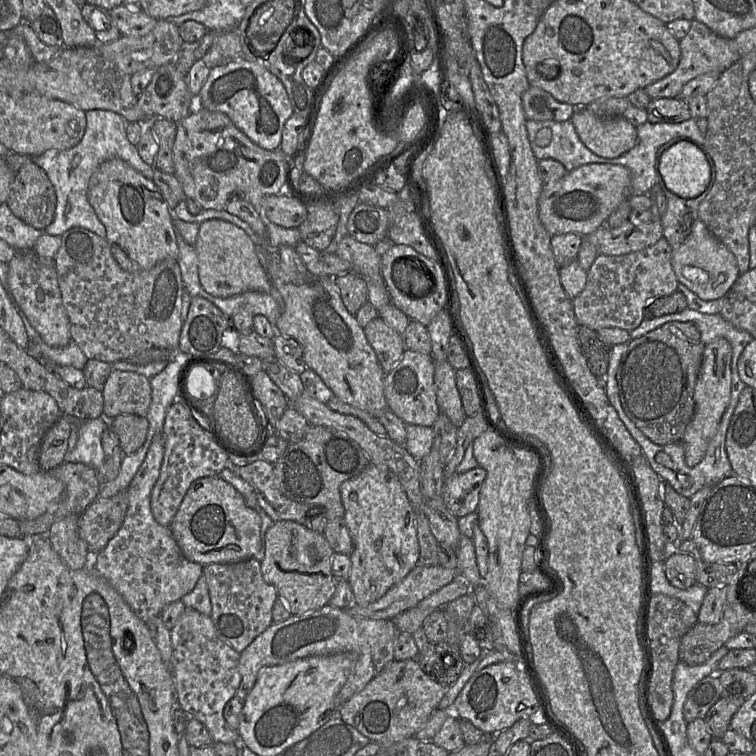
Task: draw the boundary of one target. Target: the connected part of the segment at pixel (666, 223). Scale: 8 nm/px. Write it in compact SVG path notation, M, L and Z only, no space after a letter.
M661 180L657 188L660 188L667 198L667 208L661 218L663 238L671 247L679 247L689 235L693 222L698 219L699 206L707 196L710 185L701 195L692 199L672 193Z

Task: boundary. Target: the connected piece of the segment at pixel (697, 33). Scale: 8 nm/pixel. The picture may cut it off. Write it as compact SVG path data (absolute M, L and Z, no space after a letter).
M696 19L691 21L688 34L679 40L679 43L681 54L677 68L672 73L644 88L651 99L679 97L684 85L690 80L704 74L722 74L741 58L733 39L719 36L707 25Z

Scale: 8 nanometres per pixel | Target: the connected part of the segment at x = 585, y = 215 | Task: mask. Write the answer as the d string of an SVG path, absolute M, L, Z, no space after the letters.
M592 163L568 172L555 183L545 183L538 199L539 218L548 233L553 235L577 233L587 236L603 226L609 215L631 195L631 175L622 165Z

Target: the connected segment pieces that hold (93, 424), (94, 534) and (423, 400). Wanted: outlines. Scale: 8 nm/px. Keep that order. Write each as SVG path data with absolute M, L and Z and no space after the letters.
M102 414L100 418L80 422L79 439L75 448L66 453L64 462L82 463L99 472L106 460L102 434L110 428L111 420Z
M122 491L105 499L98 498L79 515L79 535L91 555L103 550L120 529L128 509L128 496Z
M410 349L403 352L401 360L385 375L384 395L388 408L406 424L432 427L440 409L434 382L435 362L431 355Z

